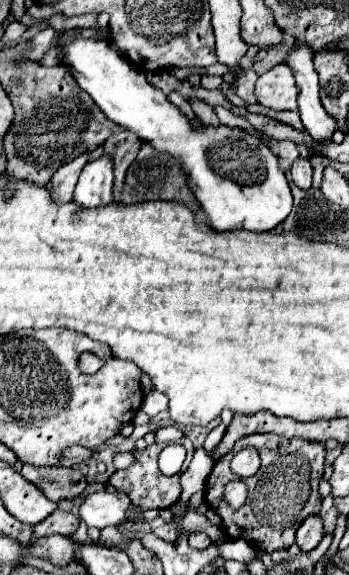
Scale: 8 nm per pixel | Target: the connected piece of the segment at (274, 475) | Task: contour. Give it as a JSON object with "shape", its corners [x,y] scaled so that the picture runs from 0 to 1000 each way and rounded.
{"shape":[[[722,755],[682,765],[670,783],[693,783],[705,776],[728,776],[751,800],[745,817],[699,835],[711,845],[705,877],[682,887],[665,887],[665,880],[642,870],[642,845],[653,838],[693,835],[659,817],[659,800],[670,786],[653,786],[648,793],[619,800],[613,817],[590,838],[590,873],[636,901],[642,925],[659,936],[699,936],[705,943],[751,950],[768,960],[825,953],[842,943],[854,911],[865,911],[865,904],[888,894],[911,894],[917,887],[923,870],[911,866],[911,842],[923,835],[923,810],[934,790],[928,772],[865,762],[825,765],[791,755]]]}

